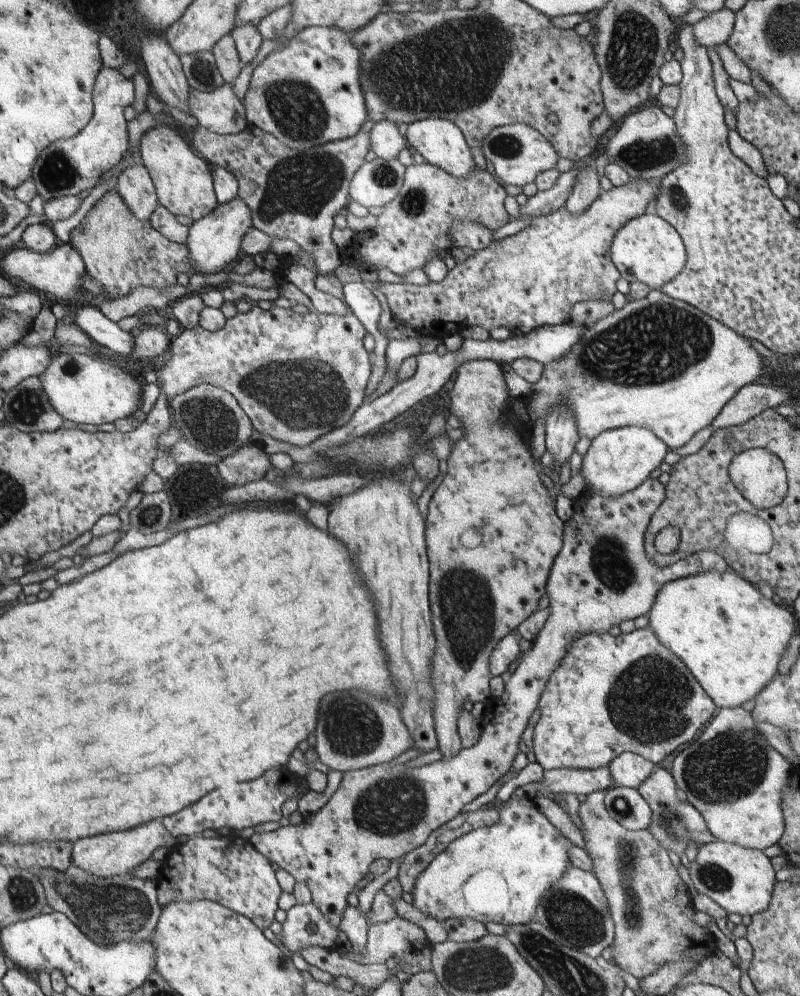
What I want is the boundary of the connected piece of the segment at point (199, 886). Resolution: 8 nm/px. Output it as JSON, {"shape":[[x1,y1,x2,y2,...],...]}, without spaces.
{"shape":[[200,834,171,848,154,879,158,884,160,905,175,900,210,899,248,917,262,931,269,931,275,912,279,910,281,886,278,886,276,877,268,857,249,839,236,836,206,838]]}

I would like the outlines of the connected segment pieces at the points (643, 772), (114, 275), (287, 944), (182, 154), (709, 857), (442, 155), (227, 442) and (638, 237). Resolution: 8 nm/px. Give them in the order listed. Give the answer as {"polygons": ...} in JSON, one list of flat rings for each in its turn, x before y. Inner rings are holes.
{"polygons":[[[627,751,618,756,610,765,611,776,618,787,637,789,655,770,654,764,634,752]],[[117,189,106,192,86,214,82,223,70,232,69,243,78,250,86,266,86,274,90,274,92,280,102,286,108,300,124,298,124,296,132,294,136,288,144,286,168,290,176,284,176,276,180,274,180,270,185,274,188,270,190,252,188,252,187,244,178,244,167,240,162,233,152,228,149,220,138,220,138,217,132,214,131,208,128,208,126,202,120,198]],[[314,903,294,905,281,924,280,934,273,934,273,938,290,953,301,955,308,947,336,946,339,928,333,927]],[[158,125,143,134,139,146,147,172,155,187,158,203,175,217,200,220,218,207,218,198,212,188,212,176,206,160,202,160,192,146,166,125]],[[715,839,698,847,688,872,698,893,705,894,726,912,753,917,764,912,772,902,777,884,775,869,764,852]],[[421,119,408,124,405,140,413,153,419,152,429,164,438,166,456,178,468,178,477,168,471,146,458,125,446,119]],[[200,384,169,400,168,405,170,406,171,419,175,426,182,430,185,441,198,448,198,450,206,452,206,454,212,454,224,459,238,452,241,447,252,441,251,435,254,432,254,426,252,425,251,418,247,416,242,406,236,401,236,398,222,388,210,384]],[[645,214,631,219,615,236,611,245,611,260,623,274,622,278,630,284,644,282,649,288,659,290,670,280,675,280,686,267,687,248,674,225,656,214]]]}

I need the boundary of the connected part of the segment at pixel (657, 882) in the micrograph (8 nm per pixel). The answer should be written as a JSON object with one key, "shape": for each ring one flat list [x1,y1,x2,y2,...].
{"shape":[[600,790,589,795,580,803,578,816,582,822,584,842,587,843,586,852,592,858,592,873,599,878,604,893,607,894,608,907,615,922,615,942,611,945,614,961,626,972,636,979,645,979,654,974,658,968,663,968,670,962,688,960,694,964,700,964,705,958,714,958,714,942,706,940,706,930,694,924,694,910,690,908,690,898,684,882,680,880,676,868,670,862,670,868,658,862,660,856,656,856,652,850,646,850,642,844,658,844,659,840,649,829,632,831,624,828,624,825,616,821,606,806,607,790]]}

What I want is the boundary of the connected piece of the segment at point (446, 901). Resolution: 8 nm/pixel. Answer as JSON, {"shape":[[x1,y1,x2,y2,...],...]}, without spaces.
{"shape":[[512,795,508,802,499,803,497,807,500,820,496,824,475,828,457,838,416,877,411,892,414,908,441,922,456,917,474,919,484,925,494,922,518,926,534,919,540,900,557,886,560,878,566,876,564,872,570,868,568,848,572,842,538,810,533,799,514,798]]}

